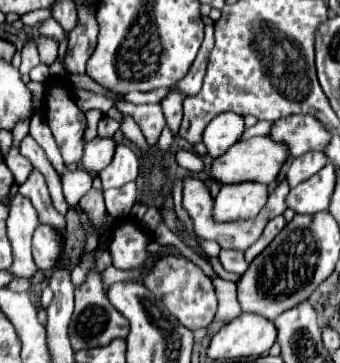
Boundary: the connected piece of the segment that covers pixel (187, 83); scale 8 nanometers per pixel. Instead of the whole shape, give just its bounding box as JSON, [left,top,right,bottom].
[176,26,214,96]

